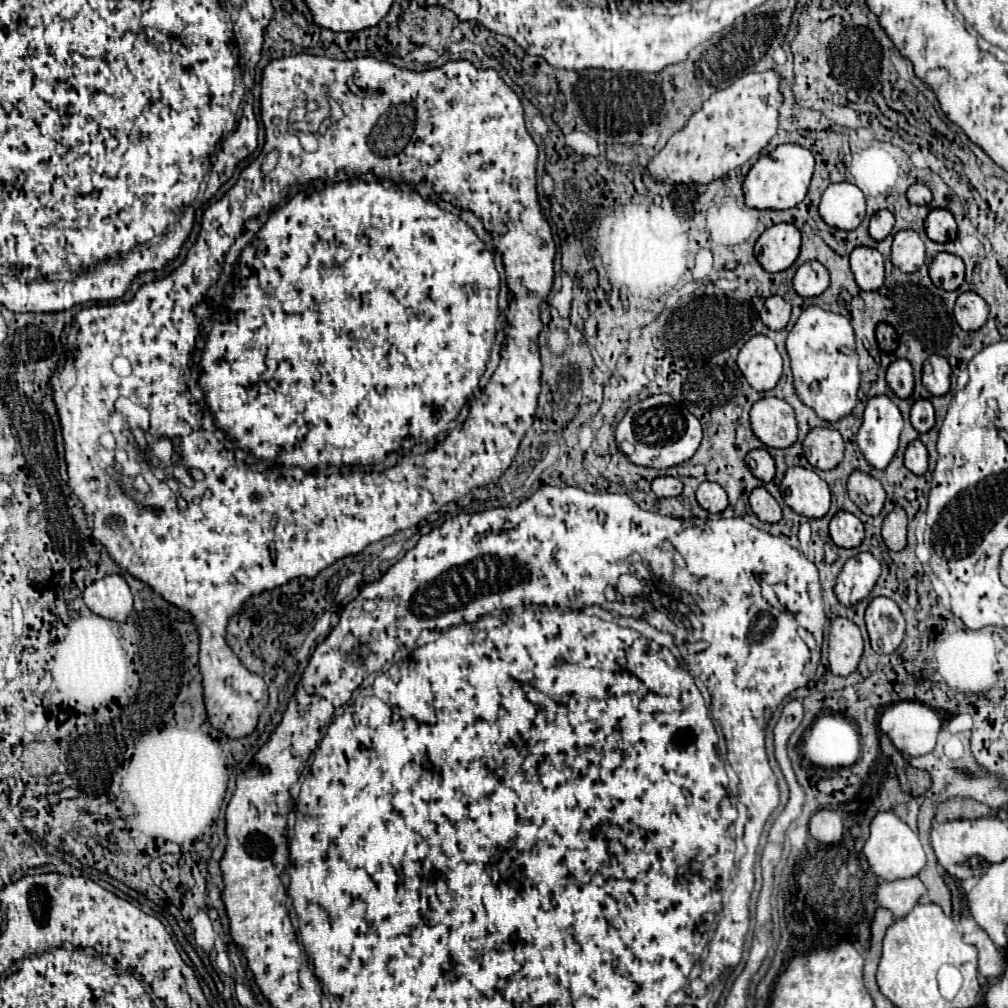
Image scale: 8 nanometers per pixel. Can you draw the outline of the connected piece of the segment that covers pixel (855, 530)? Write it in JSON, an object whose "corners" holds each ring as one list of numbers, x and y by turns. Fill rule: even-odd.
{"corners":[[836,512,830,520,830,538,840,548,856,548,864,538,864,524,850,512]]}

